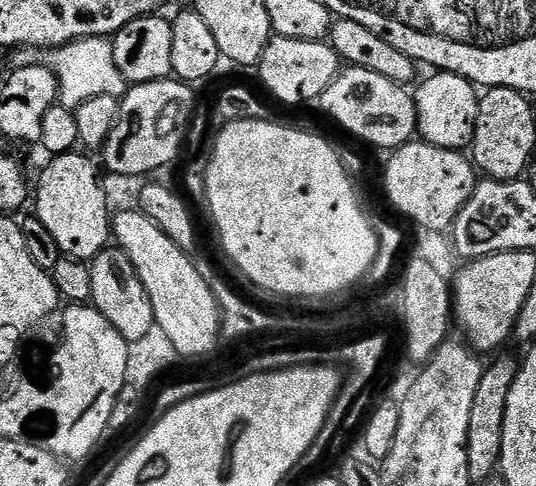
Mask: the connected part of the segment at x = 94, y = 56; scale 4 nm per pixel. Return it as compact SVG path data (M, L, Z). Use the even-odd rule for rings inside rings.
M83 37L81 41L72 41L59 49L47 50L42 61L58 79L58 104L73 111L90 99L98 99L98 95L123 98L130 88L122 71L118 71L118 63L114 63L114 47L106 37Z

